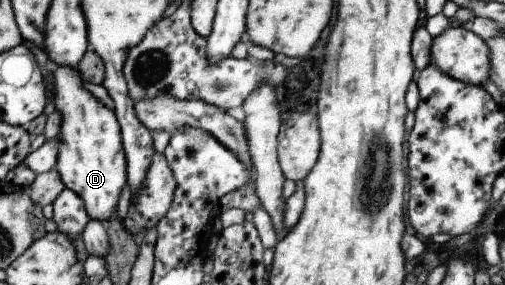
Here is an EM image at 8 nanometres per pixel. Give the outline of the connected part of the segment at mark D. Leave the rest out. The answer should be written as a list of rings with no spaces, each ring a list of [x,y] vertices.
[[[50,64],[53,72],[53,101],[61,113],[57,163],[64,186],[79,195],[90,219],[106,223],[115,215],[119,197],[127,185],[126,157],[115,112],[85,89],[78,69]]]

